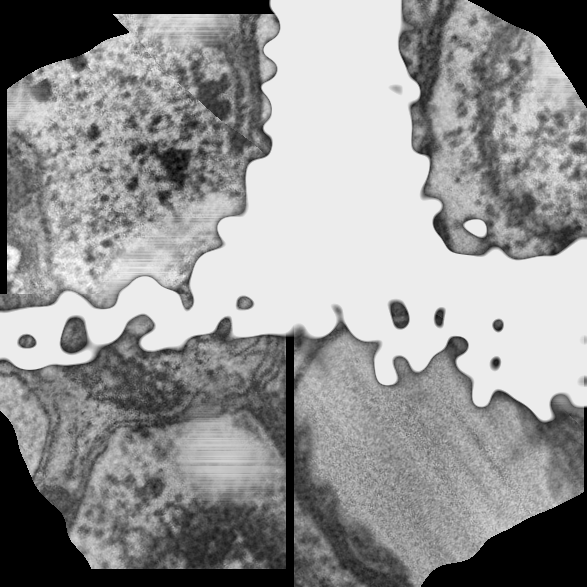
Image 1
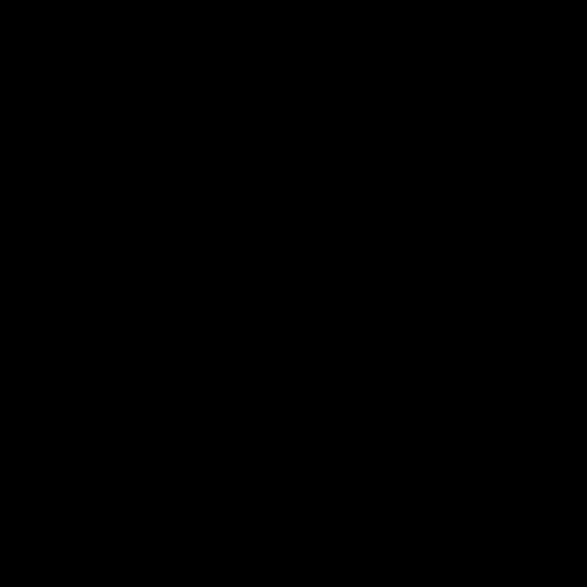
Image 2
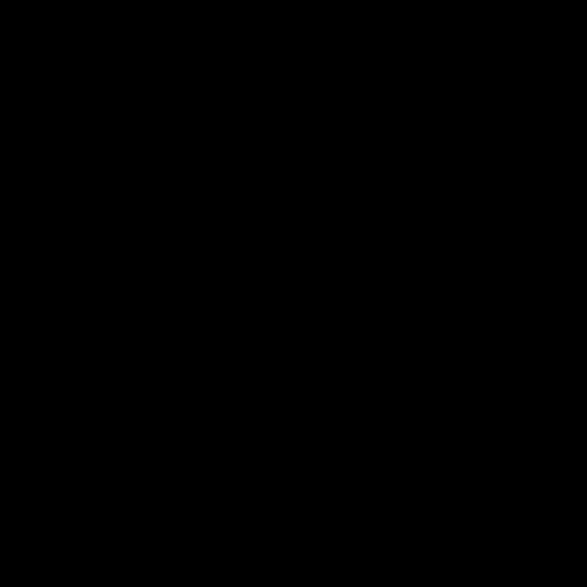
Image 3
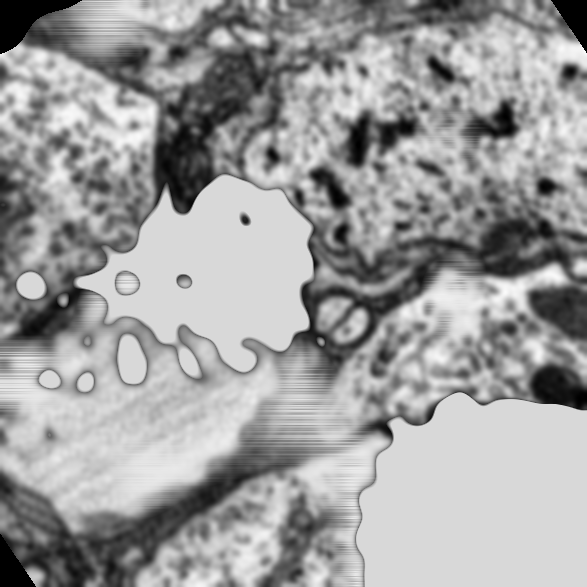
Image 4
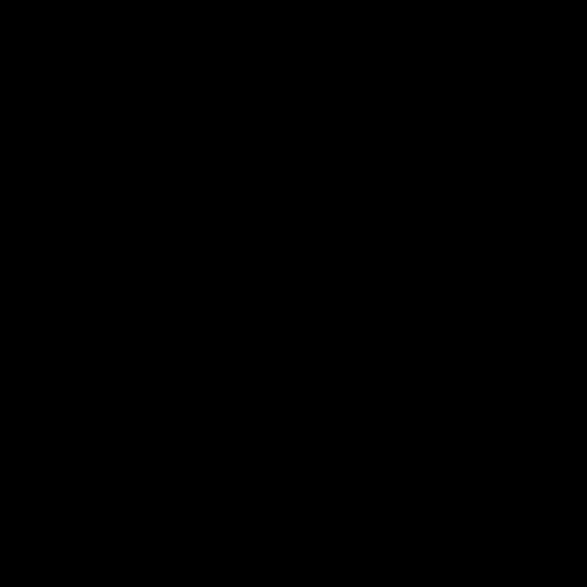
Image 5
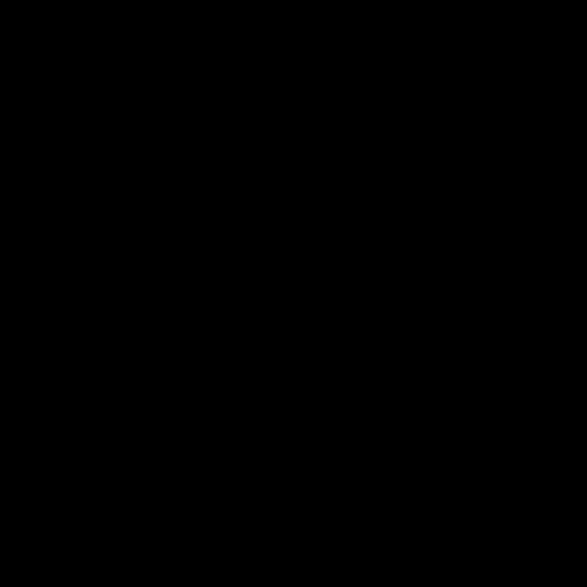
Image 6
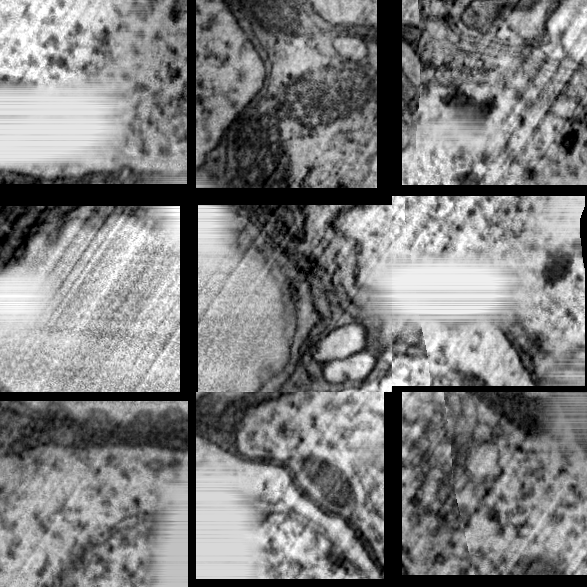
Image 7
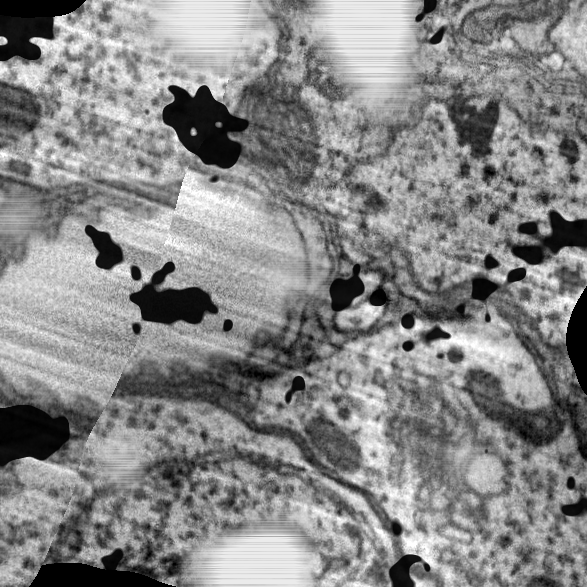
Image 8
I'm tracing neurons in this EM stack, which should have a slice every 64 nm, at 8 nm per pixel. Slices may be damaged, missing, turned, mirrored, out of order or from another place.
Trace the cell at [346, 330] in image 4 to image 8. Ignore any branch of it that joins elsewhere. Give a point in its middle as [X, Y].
[348, 320]

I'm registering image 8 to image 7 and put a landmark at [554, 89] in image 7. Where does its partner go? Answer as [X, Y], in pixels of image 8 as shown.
[556, 101]

